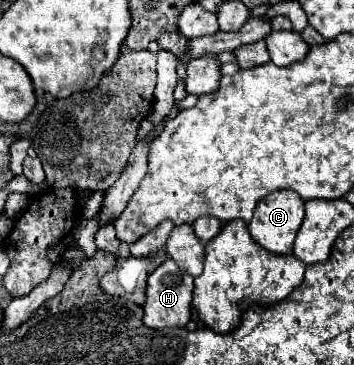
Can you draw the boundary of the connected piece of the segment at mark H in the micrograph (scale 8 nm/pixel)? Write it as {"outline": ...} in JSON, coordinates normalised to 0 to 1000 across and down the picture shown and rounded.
{"outline":[[[472,707],[415,767],[415,822],[404,833],[404,888],[421,899],[517,899],[540,871],[540,805],[545,805],[545,756],[517,751],[500,723]]]}

